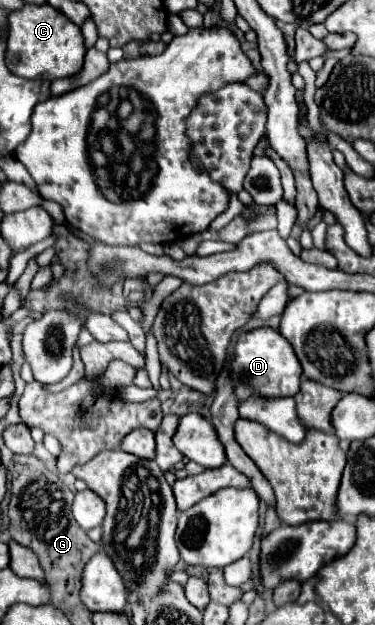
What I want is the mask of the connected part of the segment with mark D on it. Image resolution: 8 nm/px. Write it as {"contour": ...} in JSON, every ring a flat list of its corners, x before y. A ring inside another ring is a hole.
{"contour":[[260,327,254,331,240,333,234,355,232,355,232,379,236,387,236,397,240,401,260,395,260,397,292,397,298,393,302,379,302,365,294,355,294,349,278,329]]}

